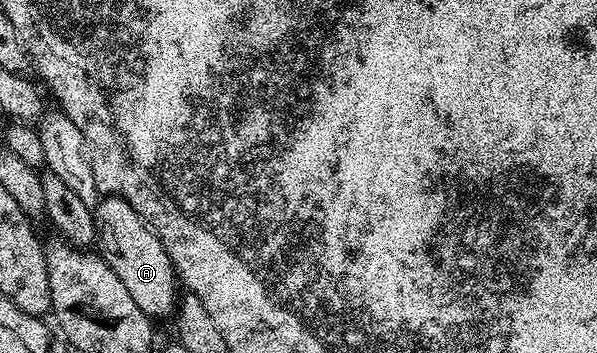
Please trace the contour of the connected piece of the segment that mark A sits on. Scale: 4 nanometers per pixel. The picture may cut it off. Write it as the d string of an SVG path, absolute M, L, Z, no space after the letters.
M107 195L93 208L94 224L98 230L96 240L97 250L102 260L120 277L124 289L132 296L132 301L140 305L140 309L151 320L159 321L165 315L173 316L176 304L180 298L180 280L174 274L174 266L164 249L164 245L158 240L157 235L150 230L150 224L145 223L118 195Z

